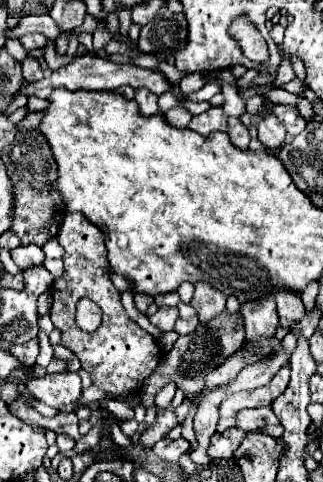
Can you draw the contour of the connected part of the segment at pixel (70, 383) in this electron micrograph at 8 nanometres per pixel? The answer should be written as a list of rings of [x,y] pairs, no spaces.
[[[72,372],[46,374],[46,378],[34,376],[32,380],[28,380],[26,390],[40,402],[60,412],[74,412],[80,404],[82,382],[80,376]]]

